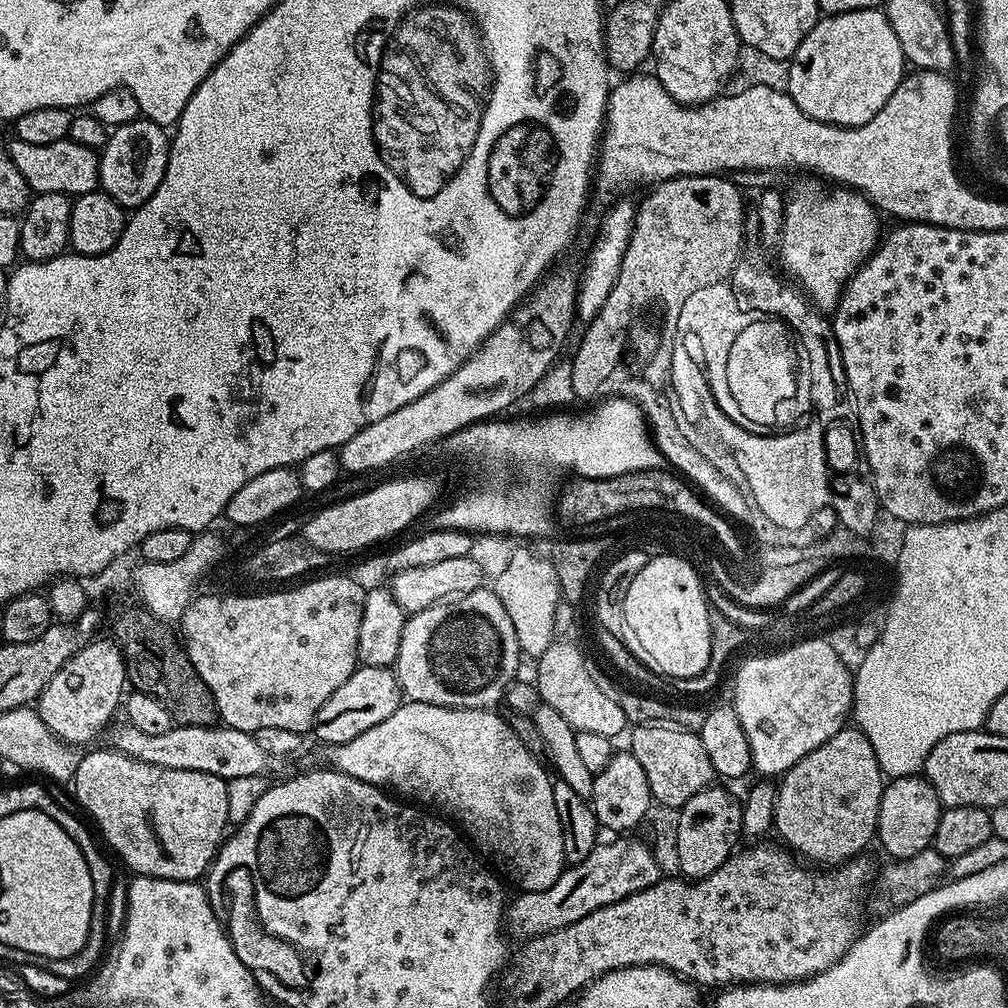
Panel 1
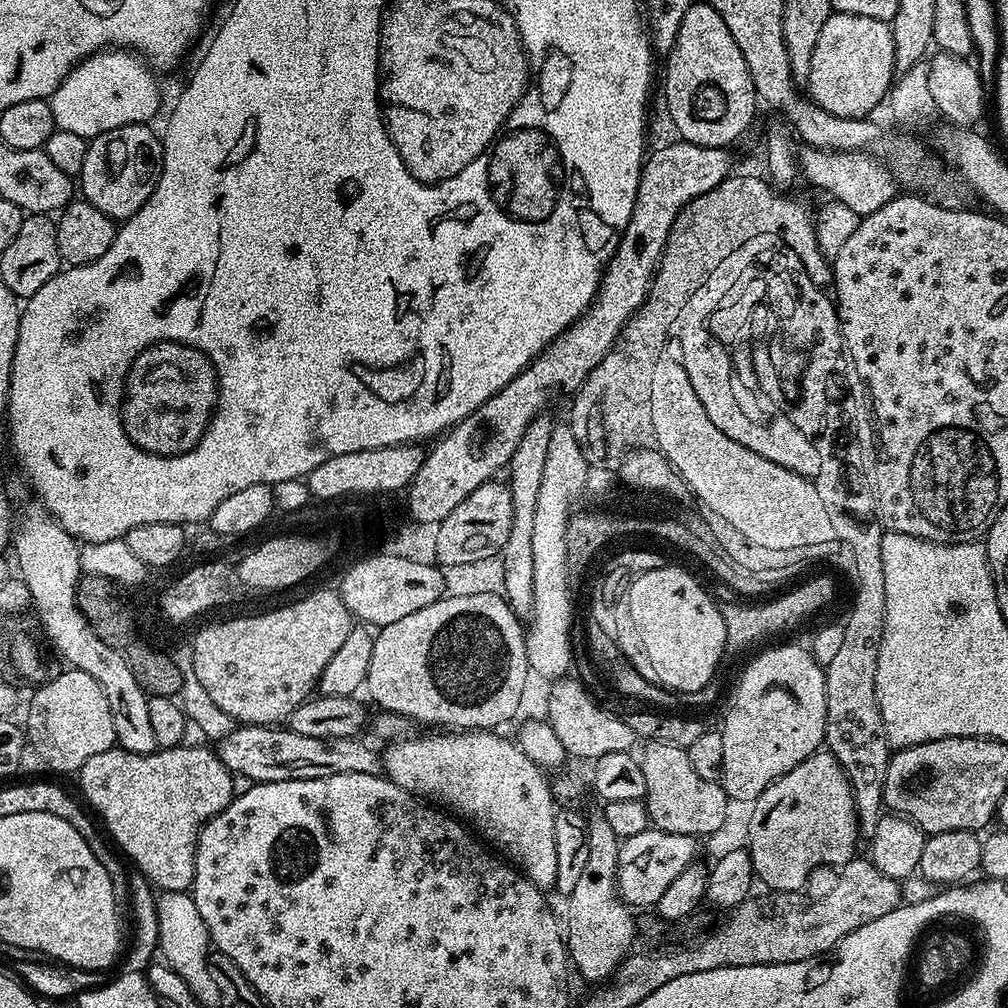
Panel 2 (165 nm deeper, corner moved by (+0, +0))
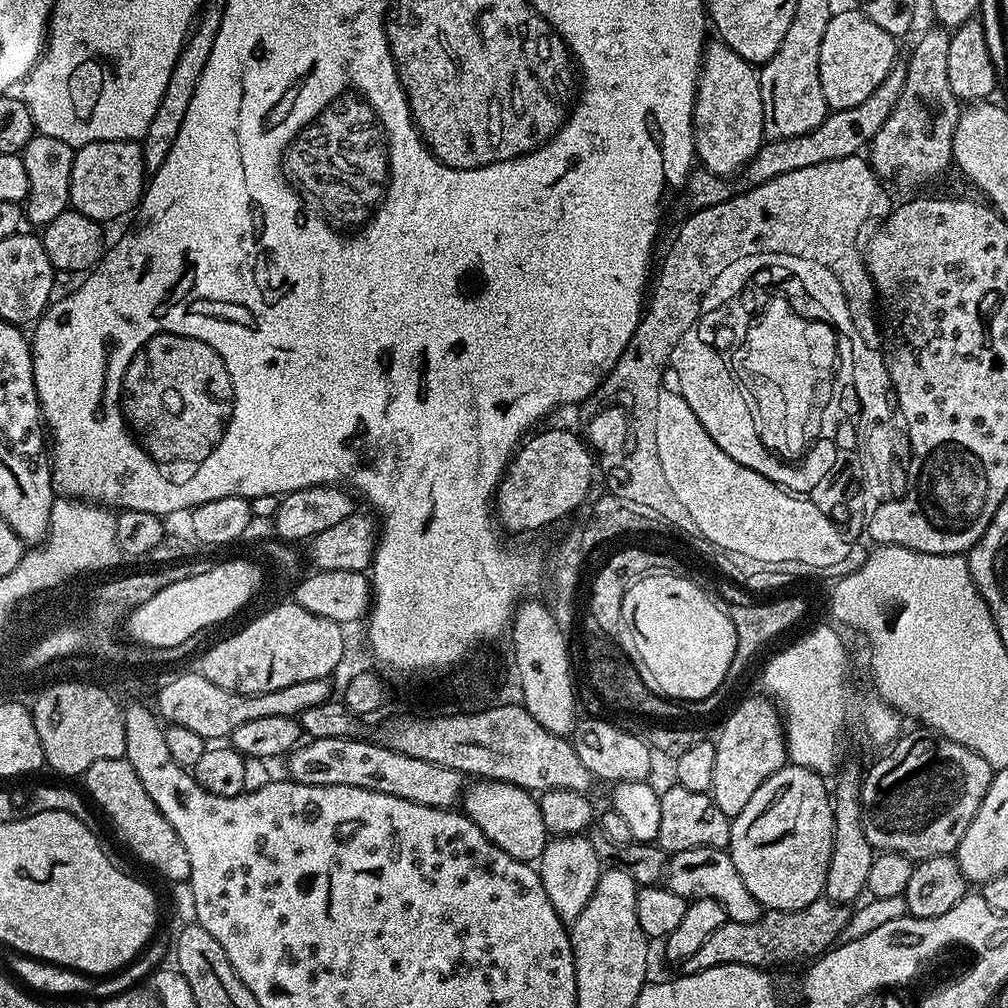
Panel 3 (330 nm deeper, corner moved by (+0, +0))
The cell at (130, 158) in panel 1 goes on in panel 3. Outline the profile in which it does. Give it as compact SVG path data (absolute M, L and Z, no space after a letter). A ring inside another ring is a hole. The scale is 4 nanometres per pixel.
M103 140L75 149L74 170L70 170L70 204L86 218L97 222L116 220L139 205L146 187L146 173L140 144L135 140Z

